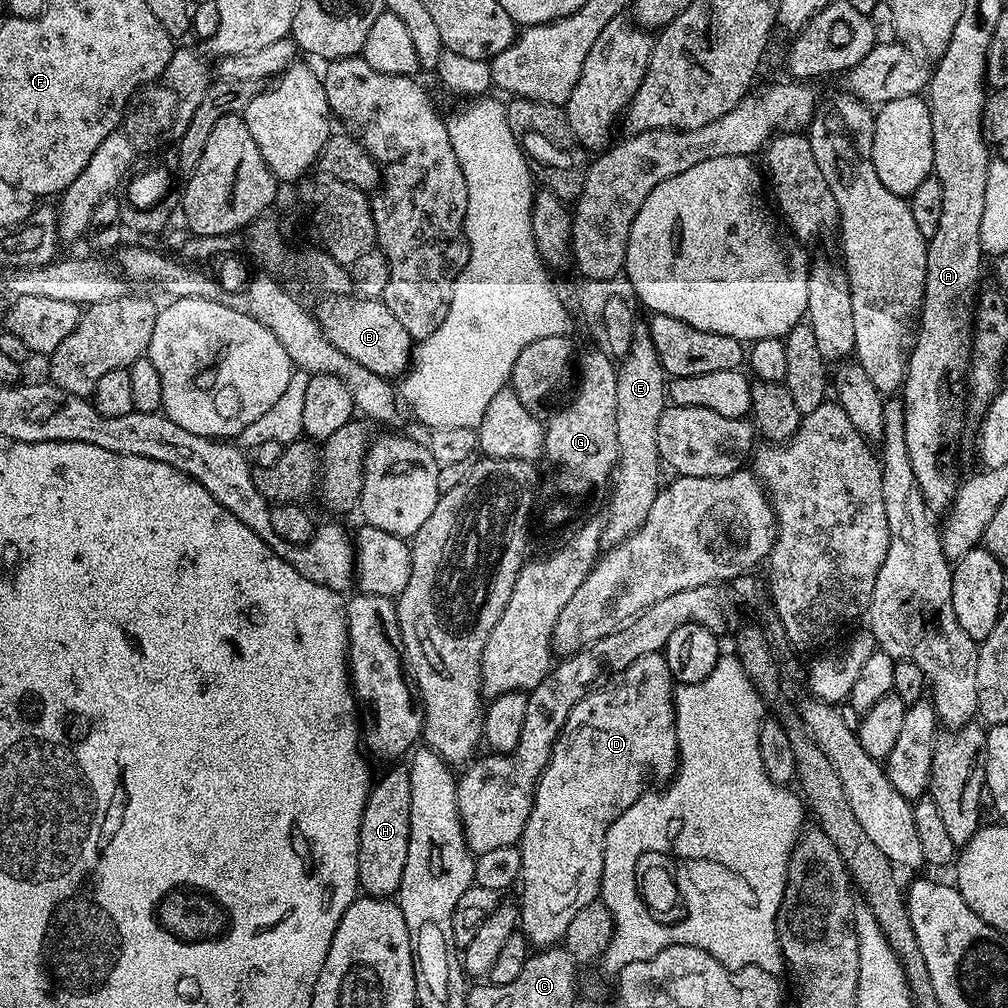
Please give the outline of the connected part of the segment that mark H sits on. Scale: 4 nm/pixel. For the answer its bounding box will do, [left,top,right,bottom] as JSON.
[358,767,410,897]

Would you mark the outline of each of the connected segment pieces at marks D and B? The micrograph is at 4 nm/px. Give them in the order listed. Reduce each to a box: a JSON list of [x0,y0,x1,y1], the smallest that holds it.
[[518,653,677,949],[314,294,414,378]]

